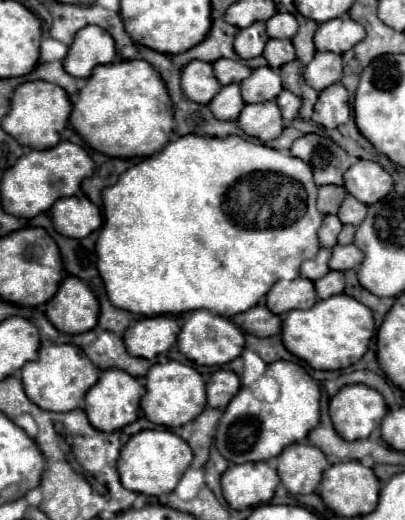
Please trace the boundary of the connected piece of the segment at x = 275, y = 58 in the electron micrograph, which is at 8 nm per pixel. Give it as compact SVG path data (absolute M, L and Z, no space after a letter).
M269 39L263 51L263 57L273 69L277 69L295 59L295 49L289 39Z

